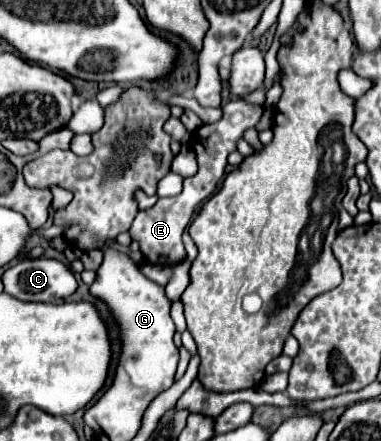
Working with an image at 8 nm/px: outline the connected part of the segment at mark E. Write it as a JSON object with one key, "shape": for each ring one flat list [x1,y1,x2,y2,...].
{"shape":[[231,101,223,107,223,119,213,123,213,125,203,125,195,131,193,135,193,147,197,153,197,161,199,161,199,171,193,177,185,179,183,191,175,197,165,197,159,199,151,209,139,213,131,225,131,237,139,239,141,243,141,253,145,255,145,259,149,263,157,263,157,265,175,265,179,261,185,259,185,247,181,241,181,235,185,231,185,227,191,223,197,207,207,201,215,189,217,183,221,181,221,177,225,175,225,165,227,165,227,155,231,151,235,151,237,141,243,137,243,133,251,127,255,127,259,123,263,115,263,107,261,105,251,105,247,101]]}

